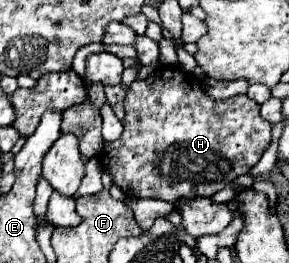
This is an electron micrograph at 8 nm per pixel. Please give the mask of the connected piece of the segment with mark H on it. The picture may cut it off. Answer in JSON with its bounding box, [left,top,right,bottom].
[99,67,271,203]

